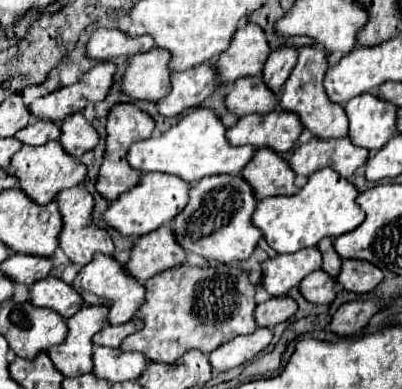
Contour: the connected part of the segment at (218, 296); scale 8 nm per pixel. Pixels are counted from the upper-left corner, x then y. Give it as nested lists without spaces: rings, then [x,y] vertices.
[[[182,264],[152,276],[144,282],[144,288],[144,306],[138,308],[134,316],[144,322],[144,328],[128,336],[124,344],[120,344],[120,350],[140,352],[150,362],[174,364],[188,350],[210,354],[224,342],[240,334],[252,334],[258,328],[254,320],[256,288],[250,284],[248,274],[236,264],[210,268],[190,268]]]

